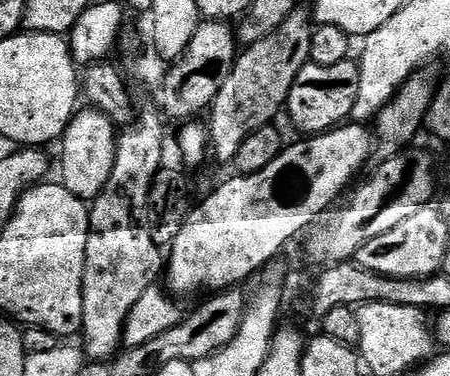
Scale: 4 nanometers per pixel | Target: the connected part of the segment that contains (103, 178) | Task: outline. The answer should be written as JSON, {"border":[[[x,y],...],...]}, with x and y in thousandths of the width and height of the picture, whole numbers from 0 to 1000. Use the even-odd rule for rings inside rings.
{"border":[[[213,290],[173,293],[131,372],[136,391],[133,484],[167,524],[191,535],[213,529],[216,516],[238,492],[247,471],[247,449],[256,434],[260,372],[264,367],[256,335],[238,309]]]}

